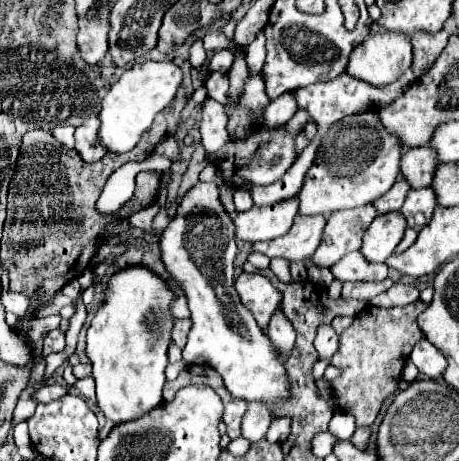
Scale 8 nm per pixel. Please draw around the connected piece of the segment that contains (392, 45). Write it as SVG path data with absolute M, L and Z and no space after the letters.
M381 30L375 36L369 36L367 40L363 40L351 52L347 72L355 78L361 78L361 80L369 82L369 84L381 86L381 84L395 82L399 76L403 76L403 72L411 68L411 60L413 60L411 40L405 34L391 34L389 30Z

